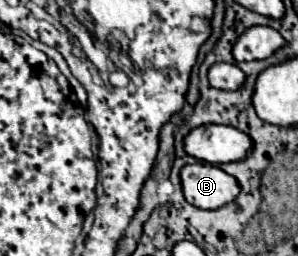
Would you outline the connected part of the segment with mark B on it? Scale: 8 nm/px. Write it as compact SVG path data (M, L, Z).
M186 164L180 170L182 194L188 204L196 208L216 210L232 202L240 188L232 176L212 164Z

